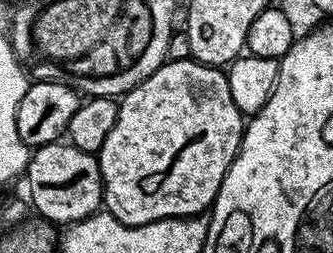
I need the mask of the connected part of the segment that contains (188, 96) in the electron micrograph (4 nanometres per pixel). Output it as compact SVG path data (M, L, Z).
M189 57L186 58L180 59L179 62L173 62L173 60L163 62L159 70L152 72L152 76L148 76L148 80L144 80L136 88L132 88L126 94L121 95L118 102L116 124L112 124L112 132L108 132L104 144L98 149L96 157L100 164L102 201L105 213L111 214L116 220L129 226L143 226L149 222L164 220L165 218L192 218L205 215L213 207L216 196L220 192L220 184L224 180L228 168L234 163L238 149L242 147L244 115L236 108L236 100L232 100L232 92L228 89L226 70L217 66L205 66L202 62L195 62Z

